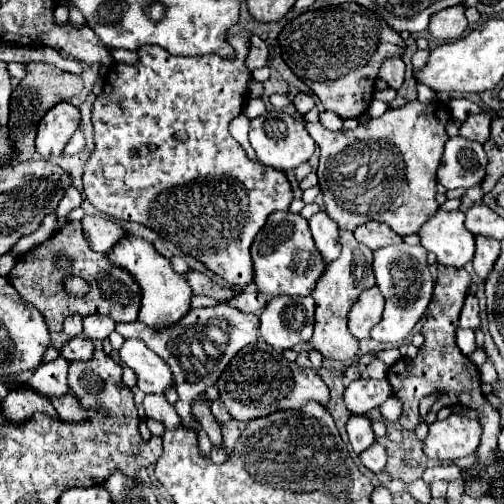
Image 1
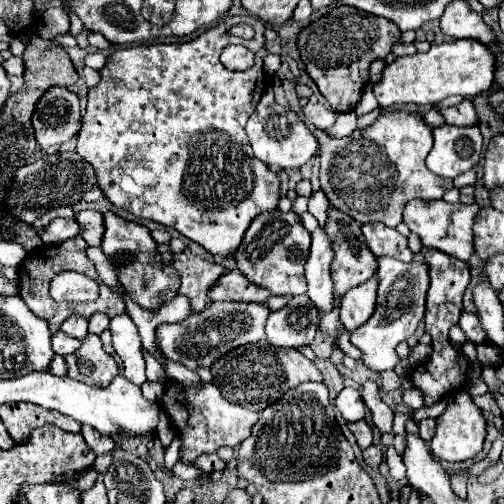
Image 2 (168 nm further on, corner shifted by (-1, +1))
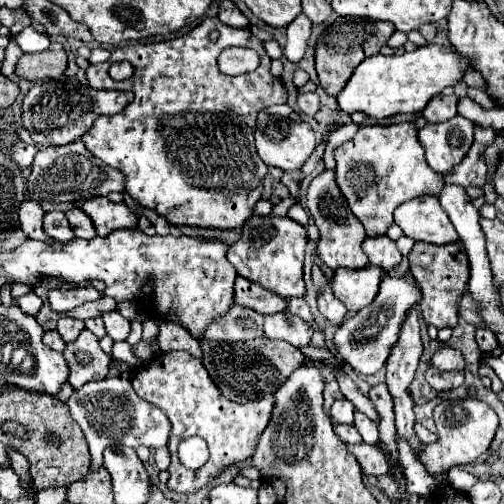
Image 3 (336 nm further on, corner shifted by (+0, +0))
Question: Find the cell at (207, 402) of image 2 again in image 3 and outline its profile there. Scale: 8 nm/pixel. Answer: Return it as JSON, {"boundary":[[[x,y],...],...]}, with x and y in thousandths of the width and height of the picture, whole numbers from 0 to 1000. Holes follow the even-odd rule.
{"boundary":[[[319,696],[308,708],[300,708],[300,716],[260,736],[260,764],[272,776],[272,784],[312,804],[315,812],[323,812],[343,843],[339,867],[335,867],[339,923],[335,923],[331,966],[343,978],[363,978],[363,982],[391,978],[399,966],[407,966],[419,950],[442,938],[450,927],[490,915],[506,899],[510,875],[518,859],[526,855],[542,804],[546,804],[546,788],[538,780],[506,796],[466,800],[442,788],[431,764],[419,764],[415,756],[403,756],[387,744],[411,744],[411,732],[403,728],[399,712],[391,712],[375,696],[331,696],[331,700]],[[383,863],[411,871],[411,883],[419,895],[415,915],[399,931],[387,931],[387,935],[359,923],[351,907],[355,879]],[[419,863],[423,863],[423,875],[419,875]]]}

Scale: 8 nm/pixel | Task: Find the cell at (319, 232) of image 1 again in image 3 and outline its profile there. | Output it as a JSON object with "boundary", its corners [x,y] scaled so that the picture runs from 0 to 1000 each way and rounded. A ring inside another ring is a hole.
{"boundary":[[[645,569],[641,581],[629,589],[629,605],[633,605],[637,625],[641,625],[645,633],[653,633],[657,641],[677,645],[677,641],[685,637],[685,621],[688,621],[688,613],[685,613],[685,605],[657,581],[653,569]]]}

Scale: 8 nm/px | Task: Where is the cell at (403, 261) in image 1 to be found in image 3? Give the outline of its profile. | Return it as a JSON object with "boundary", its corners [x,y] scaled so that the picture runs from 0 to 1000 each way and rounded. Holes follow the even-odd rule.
{"boundary":[[[764,546],[744,597],[736,605],[728,605],[724,613],[716,613],[712,621],[704,621],[704,629],[688,633],[665,657],[665,669],[661,669],[665,696],[708,740],[720,740],[720,744],[748,740],[764,724],[764,716],[776,700],[776,688],[788,677],[792,653],[796,653],[796,641],[804,637],[808,617],[815,609],[823,609],[831,601],[831,593],[835,593],[835,577],[827,573],[827,565],[819,558]]]}

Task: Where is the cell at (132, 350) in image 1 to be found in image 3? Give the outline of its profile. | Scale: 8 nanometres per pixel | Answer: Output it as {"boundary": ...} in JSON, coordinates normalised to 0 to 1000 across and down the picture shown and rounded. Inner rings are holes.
{"boundary":[[[216,617],[200,633],[204,633],[208,653],[212,653],[212,661],[220,665],[224,677],[248,677],[252,673],[252,665],[256,665],[256,637],[236,617]]]}

